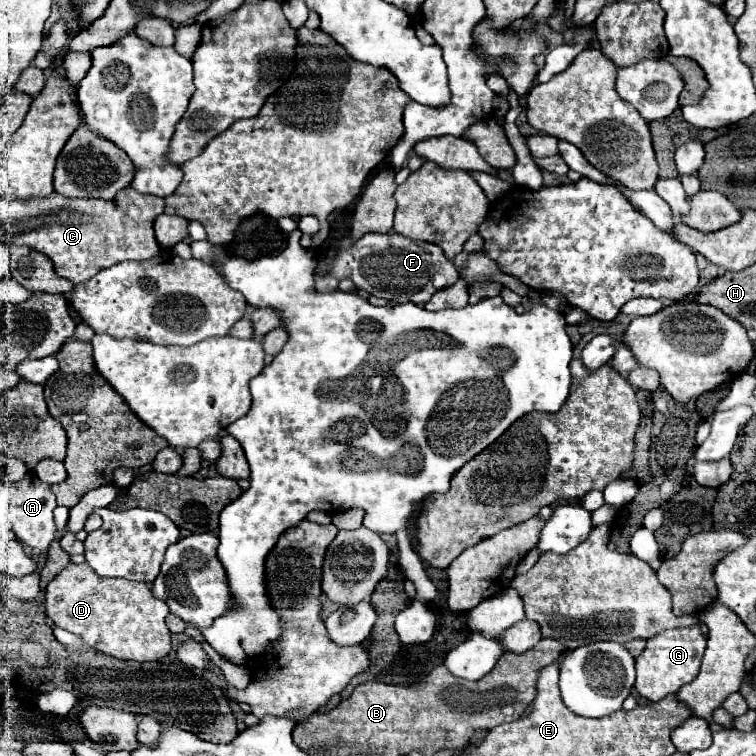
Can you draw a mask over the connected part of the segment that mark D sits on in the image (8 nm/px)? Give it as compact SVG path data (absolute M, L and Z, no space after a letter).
M69 563L45 589L47 593L47 615L59 625L61 629L67 629L73 635L79 635L89 647L125 661L159 661L171 653L171 635L165 625L165 617L169 615L167 603L163 599L153 597L147 583L135 583L127 579L109 579L97 575L87 563L75 565Z

